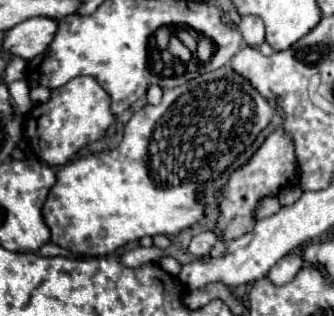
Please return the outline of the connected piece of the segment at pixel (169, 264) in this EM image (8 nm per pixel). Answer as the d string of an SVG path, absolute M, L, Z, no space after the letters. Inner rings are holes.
M163 256L161 260L157 260L157 264L159 264L159 268L163 268L169 276L179 276L179 270L181 270L181 264L175 260L175 258L171 258L171 256Z

